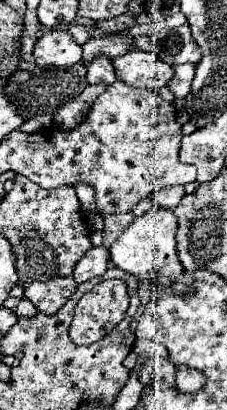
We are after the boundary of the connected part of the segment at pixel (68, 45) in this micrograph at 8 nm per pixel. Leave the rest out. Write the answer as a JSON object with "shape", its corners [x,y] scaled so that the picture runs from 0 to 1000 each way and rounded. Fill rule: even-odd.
{"shape":[[[291,73],[203,78],[150,112],[159,161],[326,161],[361,151],[361,112]]]}

